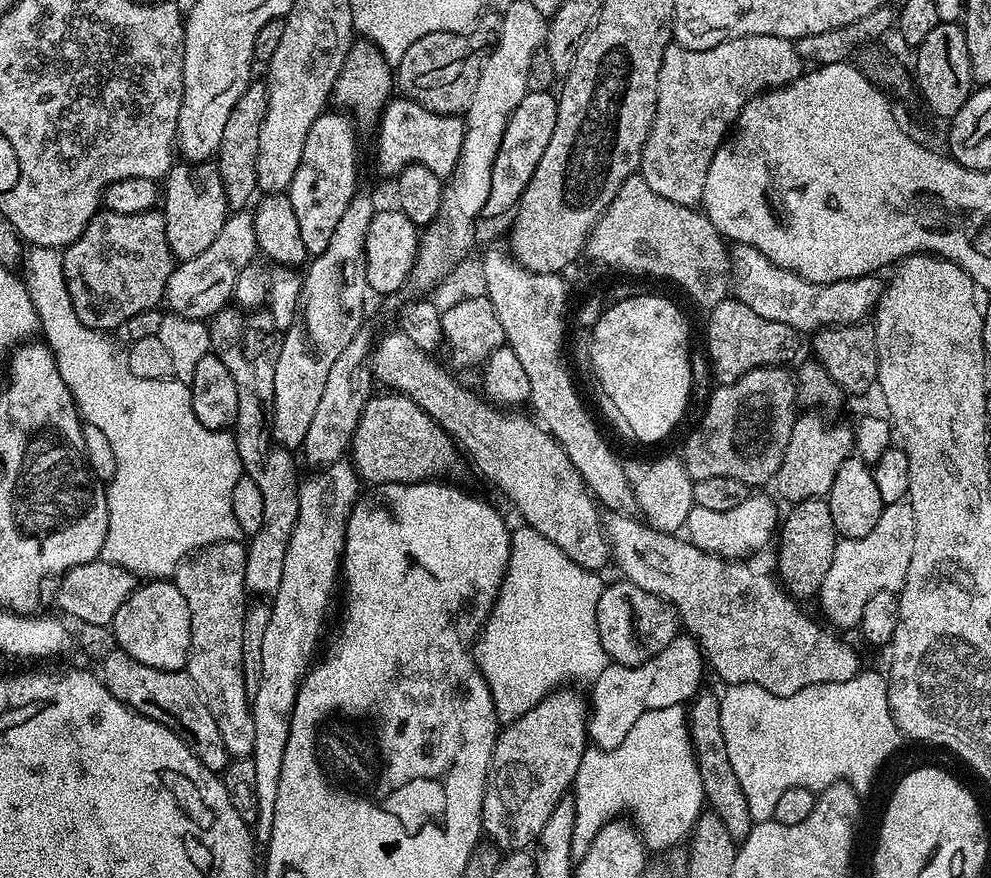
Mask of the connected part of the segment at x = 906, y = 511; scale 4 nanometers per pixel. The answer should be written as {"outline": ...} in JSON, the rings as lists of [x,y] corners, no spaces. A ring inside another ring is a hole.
{"outline":[[[907,502],[889,504],[878,518],[878,526],[866,534],[866,538],[858,540],[841,539],[834,550],[834,562],[830,562],[830,570],[826,572],[826,578],[822,582],[818,593],[820,608],[824,616],[836,628],[855,629],[862,618],[862,610],[866,602],[874,594],[879,592],[899,593],[904,587],[906,576],[910,570],[910,558],[914,558],[914,538],[916,527],[914,526],[914,510]]]}

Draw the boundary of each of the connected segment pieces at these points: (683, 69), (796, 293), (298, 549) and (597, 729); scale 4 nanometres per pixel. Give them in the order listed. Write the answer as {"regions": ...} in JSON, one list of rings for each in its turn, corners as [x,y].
{"regions":[[[[739,36],[722,42],[706,50],[690,50],[678,43],[669,44],[664,51],[662,66],[658,74],[658,94],[656,95],[656,113],[642,158],[638,175],[662,198],[678,202],[691,208],[699,205],[706,190],[706,173],[710,171],[710,162],[726,137],[733,131],[740,111],[755,96],[771,92],[774,88],[785,88],[802,75],[802,59],[793,41],[773,36]]],[[[736,244],[730,252],[730,288],[735,299],[750,306],[754,314],[762,314],[762,318],[770,318],[770,322],[782,322],[797,334],[816,332],[819,328],[831,330],[842,324],[859,324],[871,317],[886,287],[880,278],[873,274],[819,284],[802,278],[797,272],[779,268],[749,244]]],[[[341,458],[335,464],[328,465],[319,474],[303,481],[298,498],[298,522],[290,538],[286,552],[286,563],[282,568],[282,582],[271,599],[270,622],[266,622],[266,634],[262,634],[262,678],[258,690],[251,701],[254,718],[254,750],[251,759],[254,762],[254,782],[258,794],[258,814],[254,825],[257,841],[266,842],[274,826],[274,802],[278,802],[278,782],[282,778],[282,754],[286,754],[286,738],[290,738],[290,722],[294,702],[298,698],[300,684],[308,674],[313,663],[312,651],[316,648],[316,639],[320,636],[320,627],[324,624],[324,611],[332,600],[332,591],[337,591],[338,577],[342,572],[346,526],[357,500],[361,499],[362,481],[355,468],[347,459]]],[[[686,634],[677,635],[655,660],[641,666],[632,668],[610,662],[590,690],[589,739],[605,751],[617,748],[642,714],[691,701],[701,689],[702,670],[703,652],[696,640]]]]}

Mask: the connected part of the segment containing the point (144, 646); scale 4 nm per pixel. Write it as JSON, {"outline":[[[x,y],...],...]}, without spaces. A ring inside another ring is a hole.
{"outline":[[[156,578],[151,582],[144,582],[137,587],[134,594],[130,594],[130,598],[126,598],[126,602],[122,602],[122,606],[118,606],[118,614],[114,614],[110,625],[110,632],[116,635],[114,641],[115,647],[120,648],[126,654],[130,654],[130,658],[134,658],[138,662],[142,662],[142,666],[154,666],[158,670],[166,670],[167,672],[179,672],[187,665],[188,651],[190,650],[190,606],[186,602],[186,598],[182,598],[182,594],[176,589],[175,583],[169,582],[164,578]]]}

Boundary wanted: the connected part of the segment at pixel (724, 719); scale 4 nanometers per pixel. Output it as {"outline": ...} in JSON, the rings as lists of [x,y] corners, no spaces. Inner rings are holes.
{"outline":[[[861,671],[860,675],[850,678],[850,682],[841,684],[819,684],[817,688],[807,688],[793,696],[775,696],[770,690],[762,690],[762,686],[753,684],[734,684],[723,689],[720,696],[720,721],[722,722],[722,738],[726,738],[726,754],[730,754],[730,766],[734,766],[734,774],[738,783],[742,785],[742,794],[746,794],[746,806],[750,806],[750,814],[753,821],[768,822],[774,817],[774,806],[778,806],[778,798],[786,794],[786,790],[795,788],[810,788],[823,790],[837,782],[849,784],[853,792],[864,794],[864,791],[872,784],[876,771],[891,758],[896,752],[896,747],[902,741],[900,728],[894,722],[890,702],[888,701],[888,686],[883,675],[876,672]]]}

